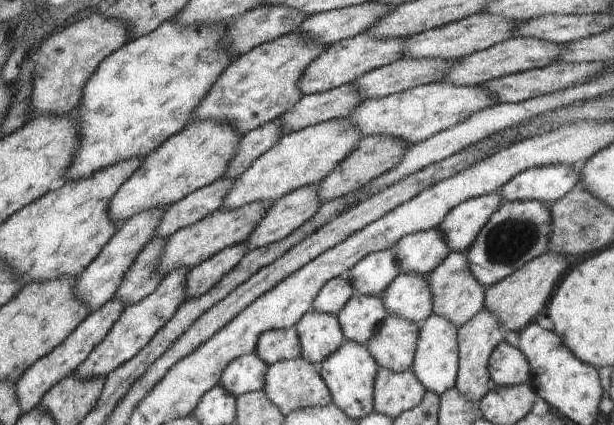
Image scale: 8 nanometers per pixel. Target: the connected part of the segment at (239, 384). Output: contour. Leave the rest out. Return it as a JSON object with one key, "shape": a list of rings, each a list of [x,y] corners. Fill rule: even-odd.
{"shape":[[[255,353],[237,357],[221,374],[220,383],[236,398],[251,392],[264,391],[268,365]]]}

